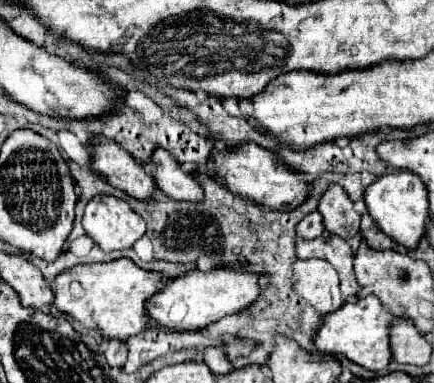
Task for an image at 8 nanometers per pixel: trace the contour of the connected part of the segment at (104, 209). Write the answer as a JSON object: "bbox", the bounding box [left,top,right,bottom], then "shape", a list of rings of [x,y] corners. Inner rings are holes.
{"bbox":[82,196,146,252],"shape":[[[114,196],[90,200],[84,210],[82,226],[104,252],[132,248],[146,232],[144,218],[132,212],[126,200]]]}

